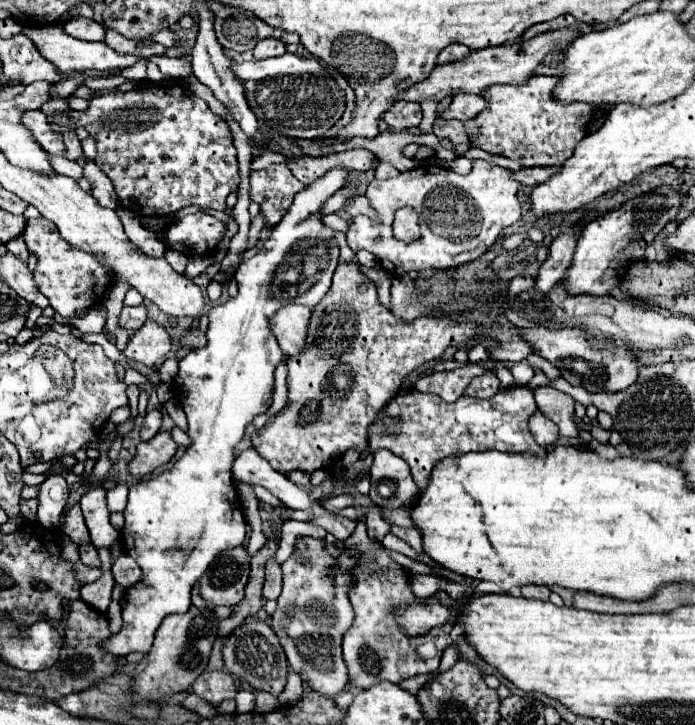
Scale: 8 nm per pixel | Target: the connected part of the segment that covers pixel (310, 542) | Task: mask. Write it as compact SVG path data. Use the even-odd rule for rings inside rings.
M301 537L295 543L295 549L301 553L301 559L297 555L291 555L283 565L283 591L277 599L277 611L273 613L273 631L279 637L279 643L287 655L287 661L291 669L313 689L327 697L333 697L341 693L347 685L347 667L341 657L341 639L349 625L353 623L353 607L349 603L349 585L351 585L351 573L349 571L337 571L337 559L325 553L325 541L315 541L313 537Z

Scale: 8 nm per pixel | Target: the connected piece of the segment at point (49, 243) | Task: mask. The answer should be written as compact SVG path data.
M31 219L25 229L25 243L27 249L39 257L37 269L33 271L35 283L59 315L75 317L77 311L85 311L91 305L97 305L105 297L113 279L109 269L103 267L97 261L97 257L69 245L57 233L57 225L53 225L47 219Z

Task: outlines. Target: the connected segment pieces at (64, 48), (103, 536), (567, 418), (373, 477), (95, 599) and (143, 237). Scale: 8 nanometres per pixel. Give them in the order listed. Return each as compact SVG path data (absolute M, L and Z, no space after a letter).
M45 25L45 27L23 27L23 33L37 45L37 51L41 57L45 57L49 63L53 63L59 73L79 73L87 69L95 71L107 71L107 69L125 69L141 61L141 57L133 55L119 55L113 49L109 49L105 43L91 43L91 41L81 41L71 35L67 35L59 25Z
M95 487L93 491L85 493L79 501L85 525L91 533L91 541L95 547L109 547L113 545L115 539L119 539L119 531L113 529L109 523L109 509L107 509L107 499L105 499L105 489Z
M537 387L533 393L535 393L535 401L541 413L547 415L559 427L559 435L568 438L578 437L579 430L576 430L573 423L573 415L575 415L573 397L553 387Z
M381 449L373 455L375 461L369 471L371 501L381 509L407 509L415 503L419 489L413 485L409 467L401 457Z
M98 549L98 555L100 560L103 561L103 567L101 567L103 577L101 577L99 581L95 581L95 583L83 585L83 587L81 587L81 599L83 599L87 605L95 607L97 611L105 613L107 607L109 607L109 603L111 603L111 591L113 591L115 581L113 581L113 577L111 577L112 561L109 549Z
M121 207L117 209L117 215L119 215L119 219L121 219L123 227L125 227L127 237L129 237L143 253L147 253L147 255L151 255L151 257L163 257L163 255L165 255L165 247L161 245L161 241L157 241L157 235L155 235L153 231L147 231L147 229L141 225L141 221L139 221L137 215L133 215L131 211L121 209Z

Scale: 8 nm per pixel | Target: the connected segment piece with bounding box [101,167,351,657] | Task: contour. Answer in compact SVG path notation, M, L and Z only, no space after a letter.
M333 167L321 179L307 185L285 213L285 221L273 227L269 239L259 247L259 251L243 261L235 273L239 283L237 297L229 299L223 305L217 305L209 311L209 331L207 331L207 347L193 349L179 361L179 373L173 381L173 393L177 395L185 415L187 415L187 435L193 445L187 453L173 465L173 469L153 477L149 481L141 481L129 487L129 503L123 511L125 527L123 527L123 549L131 555L141 567L141 581L125 591L121 597L123 609L123 627L119 633L111 635L105 645L101 645L107 653L115 657L127 657L129 653L141 651L149 653L153 645L153 635L159 629L161 621L171 613L187 613L191 607L191 589L195 581L205 573L209 563L223 551L229 551L237 545L245 543L245 515L235 491L235 483L231 479L233 465L233 449L241 441L245 427L253 421L255 415L267 413L273 403L273 387L275 387L275 367L283 363L283 353L277 345L277 339L271 335L269 319L271 315L283 307L287 299L297 299L299 305L315 307L321 297L331 287L331 277L339 265L339 245L335 241L335 231L323 225L323 203L337 193L349 175L347 167Z

